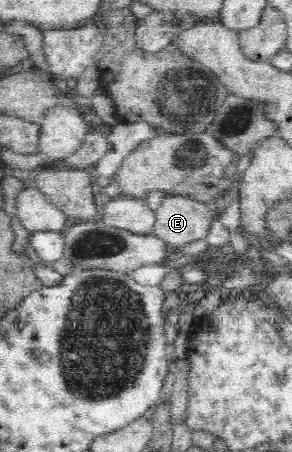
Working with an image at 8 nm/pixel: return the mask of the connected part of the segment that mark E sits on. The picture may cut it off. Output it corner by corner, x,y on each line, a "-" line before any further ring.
187,195
165,196
155,211
156,221
152,233
169,244
172,250
195,240
205,239
215,219
209,204

